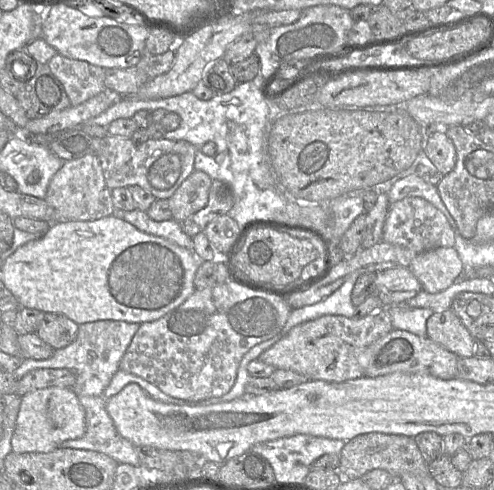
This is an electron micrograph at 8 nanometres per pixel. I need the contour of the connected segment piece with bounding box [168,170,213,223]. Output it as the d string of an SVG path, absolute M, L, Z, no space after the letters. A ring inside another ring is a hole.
M194 170L168 198L173 219L182 223L202 209L207 204L212 181L207 173Z

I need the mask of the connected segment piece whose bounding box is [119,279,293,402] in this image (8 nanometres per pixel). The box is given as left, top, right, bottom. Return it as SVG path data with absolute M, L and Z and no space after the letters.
M230 279L215 286L196 289L177 308L157 320L140 324L120 361L119 369L145 379L173 398L197 402L221 397L234 385L243 356L256 344L279 333L292 309L285 298L249 289Z

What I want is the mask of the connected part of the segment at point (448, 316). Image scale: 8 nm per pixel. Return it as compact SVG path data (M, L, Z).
M451 308L433 312L427 320L427 336L458 357L474 354L476 339Z

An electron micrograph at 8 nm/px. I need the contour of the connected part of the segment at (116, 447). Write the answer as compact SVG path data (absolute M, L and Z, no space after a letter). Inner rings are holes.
M104 396L78 398L85 410L86 431L82 437L66 440L59 447L98 451L110 456L119 464L140 466L134 445L119 434L107 412Z

